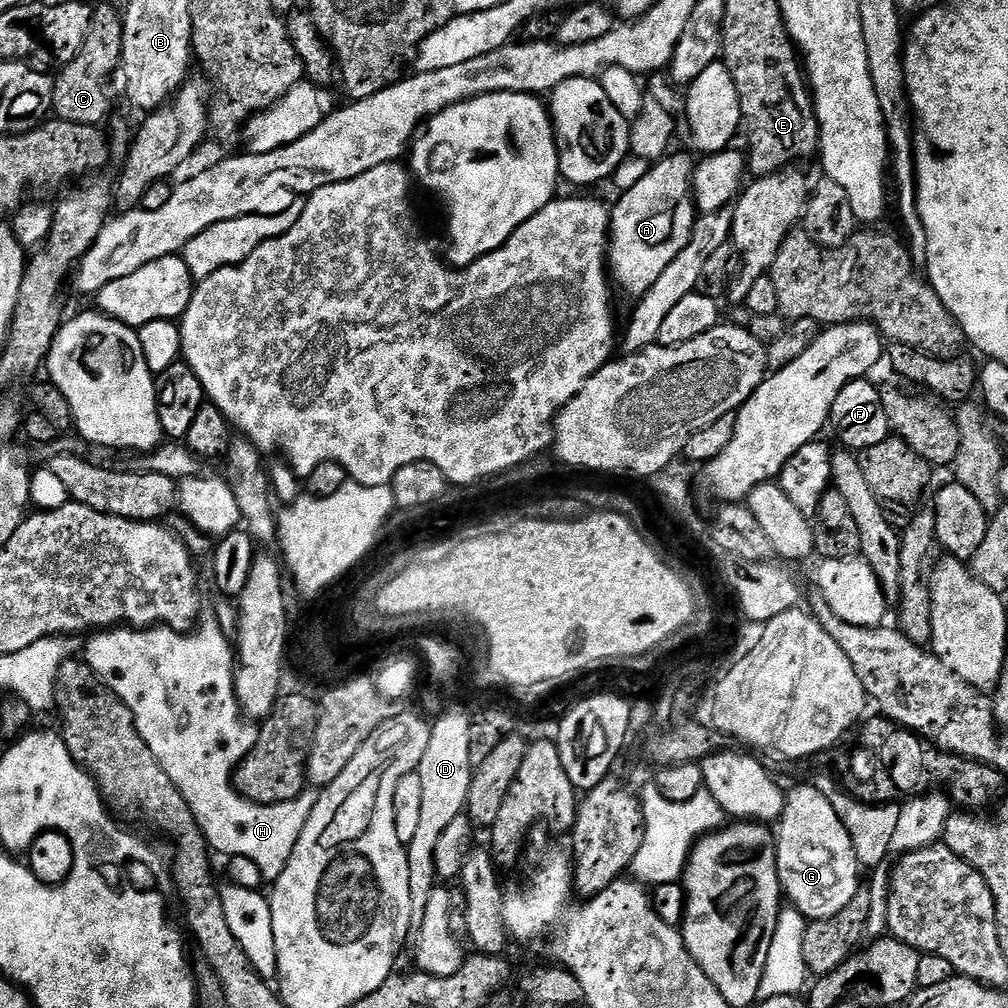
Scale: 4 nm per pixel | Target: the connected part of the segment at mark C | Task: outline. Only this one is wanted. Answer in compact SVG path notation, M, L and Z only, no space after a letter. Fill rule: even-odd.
M96 4L90 30L82 42L82 50L69 64L59 69L52 85L52 107L57 120L75 124L103 125L108 116L108 79L121 67L124 18L121 9L112 4Z

